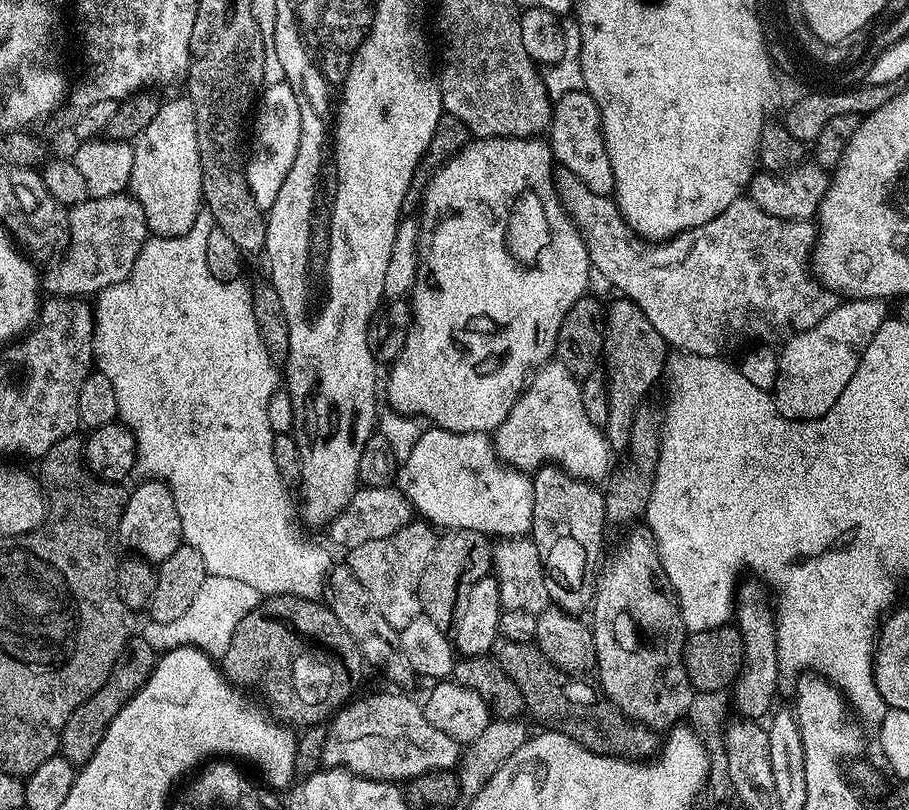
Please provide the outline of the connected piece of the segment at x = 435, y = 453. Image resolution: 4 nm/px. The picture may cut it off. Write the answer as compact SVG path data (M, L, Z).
M429 427L414 450L403 457L398 468L398 487L407 503L418 508L424 515L421 517L433 525L445 524L443 527L448 530L472 528L475 532L496 535L496 538L524 538L531 533L532 481L527 475L518 475L517 469L505 467L496 454L493 441L483 432L451 432Z

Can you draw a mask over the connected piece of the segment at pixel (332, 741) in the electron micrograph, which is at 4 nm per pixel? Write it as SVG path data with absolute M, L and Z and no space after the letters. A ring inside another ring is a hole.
M376 692L355 700L339 709L327 725L324 768L347 768L374 780L408 782L428 772L452 770L459 765L460 741L450 738L450 734L442 734L426 718L419 699L411 700L400 692Z

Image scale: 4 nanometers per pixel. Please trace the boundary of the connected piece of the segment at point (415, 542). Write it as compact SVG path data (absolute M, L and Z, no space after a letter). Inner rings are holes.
M428 522L420 524L405 523L402 530L390 534L390 538L374 538L370 542L362 542L362 546L351 549L347 553L346 564L353 574L366 586L369 594L384 609L390 626L398 630L410 626L414 618L422 614L422 581L432 554L436 551L437 533Z

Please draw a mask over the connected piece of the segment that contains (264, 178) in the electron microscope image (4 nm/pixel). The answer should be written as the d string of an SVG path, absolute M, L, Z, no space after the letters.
M291 83L289 84L270 86L268 84L263 89L262 99L254 112L256 141L250 144L246 175L248 188L252 191L252 196L261 210L270 210L274 206L274 202L278 198L278 190L282 190L282 182L286 182L286 174L290 174L290 166L298 154L305 109L302 107L302 100L297 89Z

